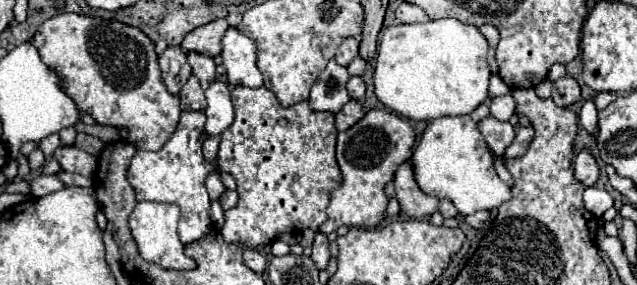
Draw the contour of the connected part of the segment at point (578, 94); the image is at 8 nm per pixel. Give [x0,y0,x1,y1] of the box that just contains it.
[552,76,582,106]

